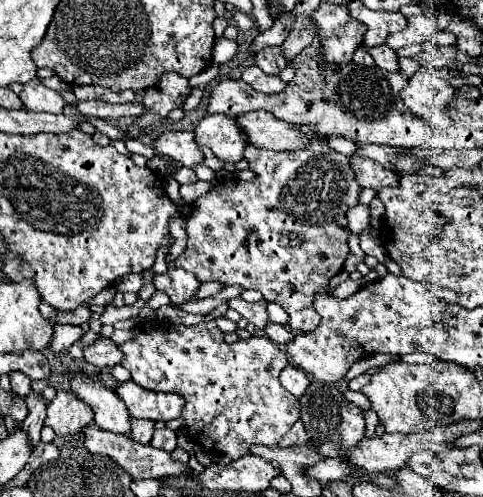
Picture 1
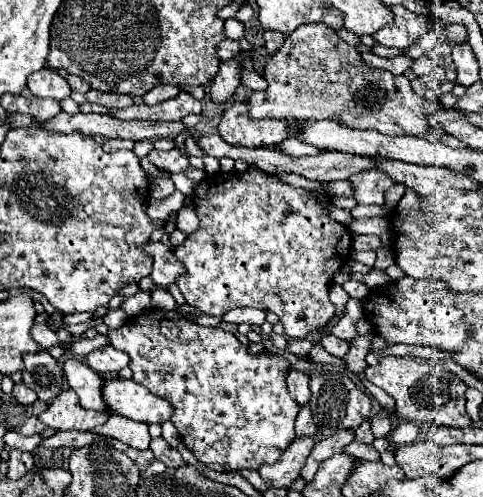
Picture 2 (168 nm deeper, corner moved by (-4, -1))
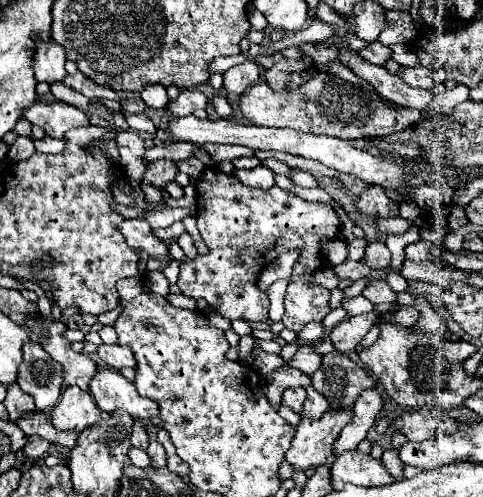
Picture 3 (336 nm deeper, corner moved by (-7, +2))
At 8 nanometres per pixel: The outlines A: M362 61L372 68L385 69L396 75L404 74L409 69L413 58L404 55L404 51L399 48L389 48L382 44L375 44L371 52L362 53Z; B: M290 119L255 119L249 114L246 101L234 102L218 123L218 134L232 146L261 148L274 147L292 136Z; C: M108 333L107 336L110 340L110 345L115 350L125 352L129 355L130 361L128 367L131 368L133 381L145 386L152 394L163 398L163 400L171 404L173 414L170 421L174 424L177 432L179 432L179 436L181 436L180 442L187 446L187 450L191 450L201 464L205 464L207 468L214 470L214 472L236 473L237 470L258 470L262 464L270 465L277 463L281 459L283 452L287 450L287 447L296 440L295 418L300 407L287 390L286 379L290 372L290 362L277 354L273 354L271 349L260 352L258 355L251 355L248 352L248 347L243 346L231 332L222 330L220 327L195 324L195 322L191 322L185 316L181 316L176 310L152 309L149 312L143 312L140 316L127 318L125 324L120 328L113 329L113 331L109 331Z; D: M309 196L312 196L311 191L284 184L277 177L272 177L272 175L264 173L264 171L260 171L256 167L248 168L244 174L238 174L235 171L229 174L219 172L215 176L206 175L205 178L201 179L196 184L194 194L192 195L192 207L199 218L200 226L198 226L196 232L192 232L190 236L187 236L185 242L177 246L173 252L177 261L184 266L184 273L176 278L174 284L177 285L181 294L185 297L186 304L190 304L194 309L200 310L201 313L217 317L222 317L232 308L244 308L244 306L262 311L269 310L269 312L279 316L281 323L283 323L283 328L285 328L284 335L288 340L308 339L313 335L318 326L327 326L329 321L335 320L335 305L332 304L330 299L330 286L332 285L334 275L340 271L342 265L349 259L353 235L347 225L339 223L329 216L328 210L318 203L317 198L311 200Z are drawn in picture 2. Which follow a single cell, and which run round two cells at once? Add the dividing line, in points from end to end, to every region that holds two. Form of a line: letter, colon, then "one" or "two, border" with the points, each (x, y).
A: two, border (370, 52), (384, 57), (391, 57), (395, 54), (403, 55)
B: one
C: one
D: one

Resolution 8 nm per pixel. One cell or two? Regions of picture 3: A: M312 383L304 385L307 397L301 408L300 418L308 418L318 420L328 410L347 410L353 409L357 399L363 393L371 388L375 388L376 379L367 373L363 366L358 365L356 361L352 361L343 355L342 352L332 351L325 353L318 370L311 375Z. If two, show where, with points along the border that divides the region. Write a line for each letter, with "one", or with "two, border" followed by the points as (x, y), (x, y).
A: two, border (311, 383), (325, 398), (329, 409)

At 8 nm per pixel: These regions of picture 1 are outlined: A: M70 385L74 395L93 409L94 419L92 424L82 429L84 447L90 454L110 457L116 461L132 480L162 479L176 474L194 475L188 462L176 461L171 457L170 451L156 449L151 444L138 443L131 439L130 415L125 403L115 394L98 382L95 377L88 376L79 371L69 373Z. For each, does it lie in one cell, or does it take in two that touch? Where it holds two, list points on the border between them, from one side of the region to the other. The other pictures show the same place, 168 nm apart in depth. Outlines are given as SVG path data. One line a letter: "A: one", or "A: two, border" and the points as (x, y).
A: two, border (92, 424), (94, 423), (105, 430), (127, 436)

